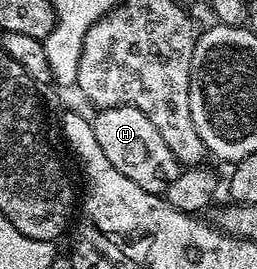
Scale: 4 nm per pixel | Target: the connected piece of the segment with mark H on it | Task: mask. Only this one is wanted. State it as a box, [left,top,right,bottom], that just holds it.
[92,106,182,195]

